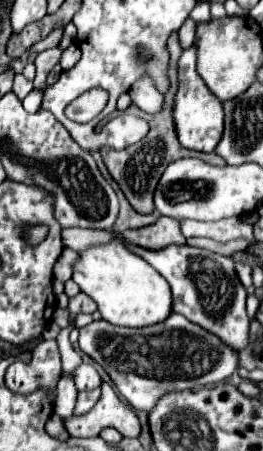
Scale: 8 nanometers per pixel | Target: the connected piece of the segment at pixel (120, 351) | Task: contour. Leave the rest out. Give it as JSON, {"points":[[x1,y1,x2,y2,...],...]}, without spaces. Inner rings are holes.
{"points":[[172,314,170,318,164,320,164,324,156,324,150,328,122,328,122,326,114,326,100,318,100,320,92,320,84,328,78,328,78,332,80,332,80,336,78,336,80,350,84,354,88,354,90,358,94,358,108,372,108,376,116,384,118,392,136,410,148,412,154,406,154,400,158,400,158,396,162,396,166,392,186,390,186,388,196,390,206,384,220,382,220,380,228,378,238,366,236,352,230,352,230,348,226,348,218,338,214,338,204,328,198,328,194,322,186,320,182,314]]}

